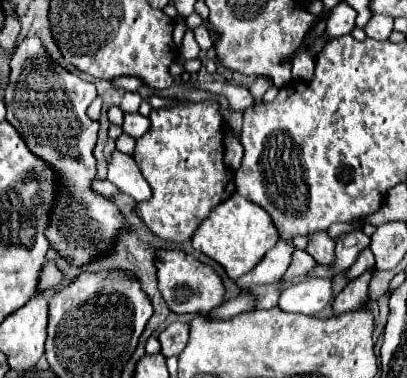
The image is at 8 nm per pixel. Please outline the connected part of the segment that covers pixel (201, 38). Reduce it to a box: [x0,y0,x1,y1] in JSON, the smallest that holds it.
[194,23,212,51]

